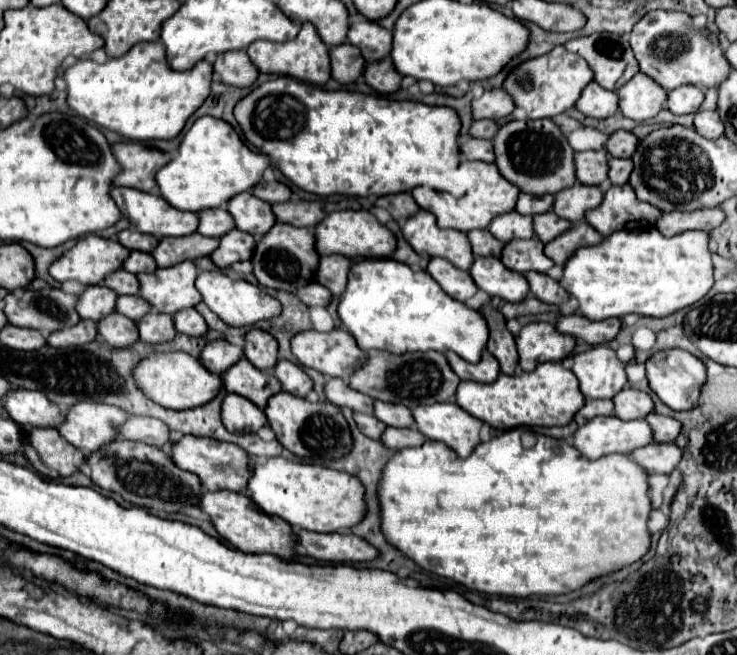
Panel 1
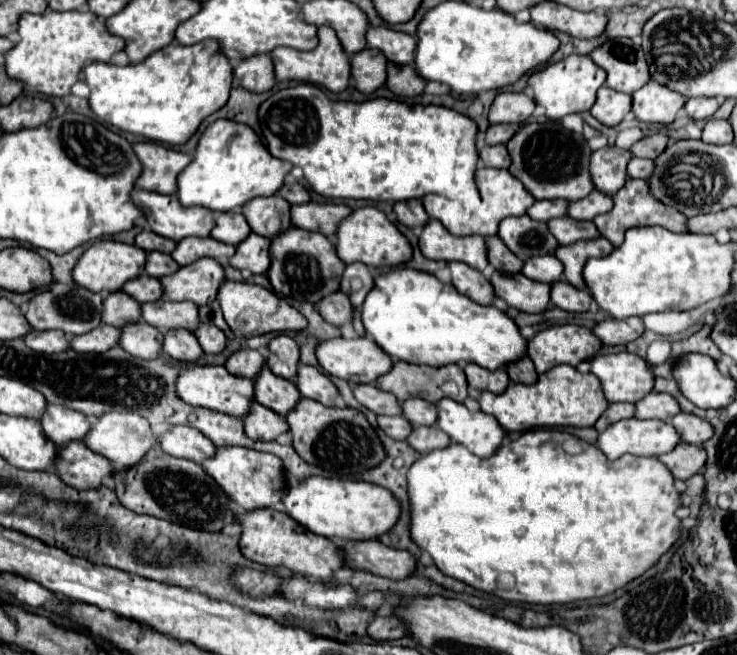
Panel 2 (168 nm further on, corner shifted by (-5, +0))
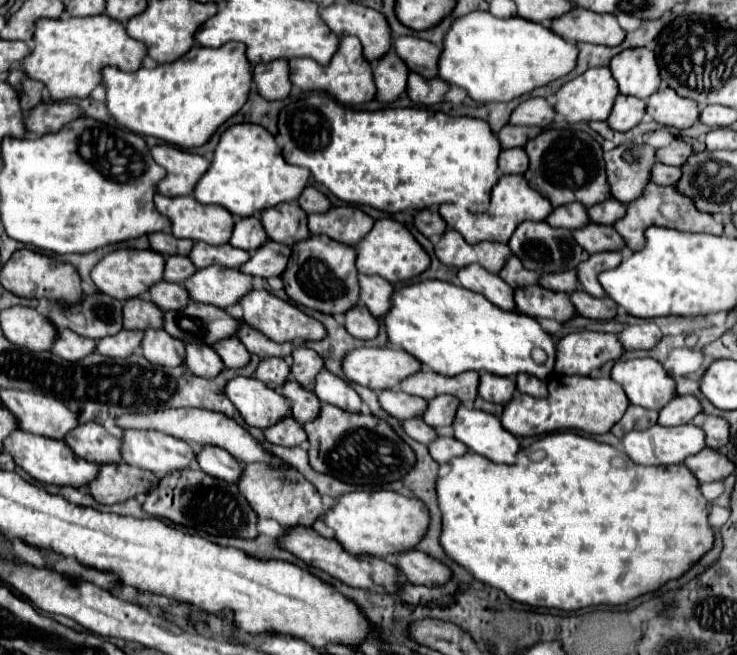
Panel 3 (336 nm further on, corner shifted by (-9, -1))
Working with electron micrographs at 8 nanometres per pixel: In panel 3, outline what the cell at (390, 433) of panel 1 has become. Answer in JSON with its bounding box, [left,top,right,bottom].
[428,436,468,464]

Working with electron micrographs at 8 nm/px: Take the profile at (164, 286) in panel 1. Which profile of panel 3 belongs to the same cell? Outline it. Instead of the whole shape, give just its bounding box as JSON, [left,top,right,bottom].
[184,264,252,308]

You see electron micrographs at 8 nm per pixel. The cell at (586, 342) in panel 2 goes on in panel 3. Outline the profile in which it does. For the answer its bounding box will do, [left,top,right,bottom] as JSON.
[554,330,622,376]

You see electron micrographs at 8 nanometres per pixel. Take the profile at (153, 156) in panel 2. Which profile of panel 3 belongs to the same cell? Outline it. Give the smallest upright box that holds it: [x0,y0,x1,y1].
[150,144,208,196]

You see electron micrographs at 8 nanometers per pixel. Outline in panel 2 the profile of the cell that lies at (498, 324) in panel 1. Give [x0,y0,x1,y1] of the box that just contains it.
[506,357,538,385]

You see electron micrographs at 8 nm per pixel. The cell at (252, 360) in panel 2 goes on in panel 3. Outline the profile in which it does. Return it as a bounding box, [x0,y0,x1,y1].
[254,358,290,390]

